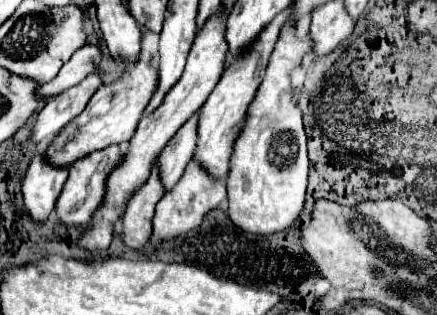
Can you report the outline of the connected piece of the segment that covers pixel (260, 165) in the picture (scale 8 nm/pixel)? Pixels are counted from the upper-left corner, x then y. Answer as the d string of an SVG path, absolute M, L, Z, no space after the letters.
M286 22L266 66L264 80L248 108L244 130L232 148L228 172L228 214L232 222L250 234L276 234L294 226L304 208L308 184L308 154L302 112L292 102L290 72L302 66L304 56L312 52L312 40L298 40L296 26Z

